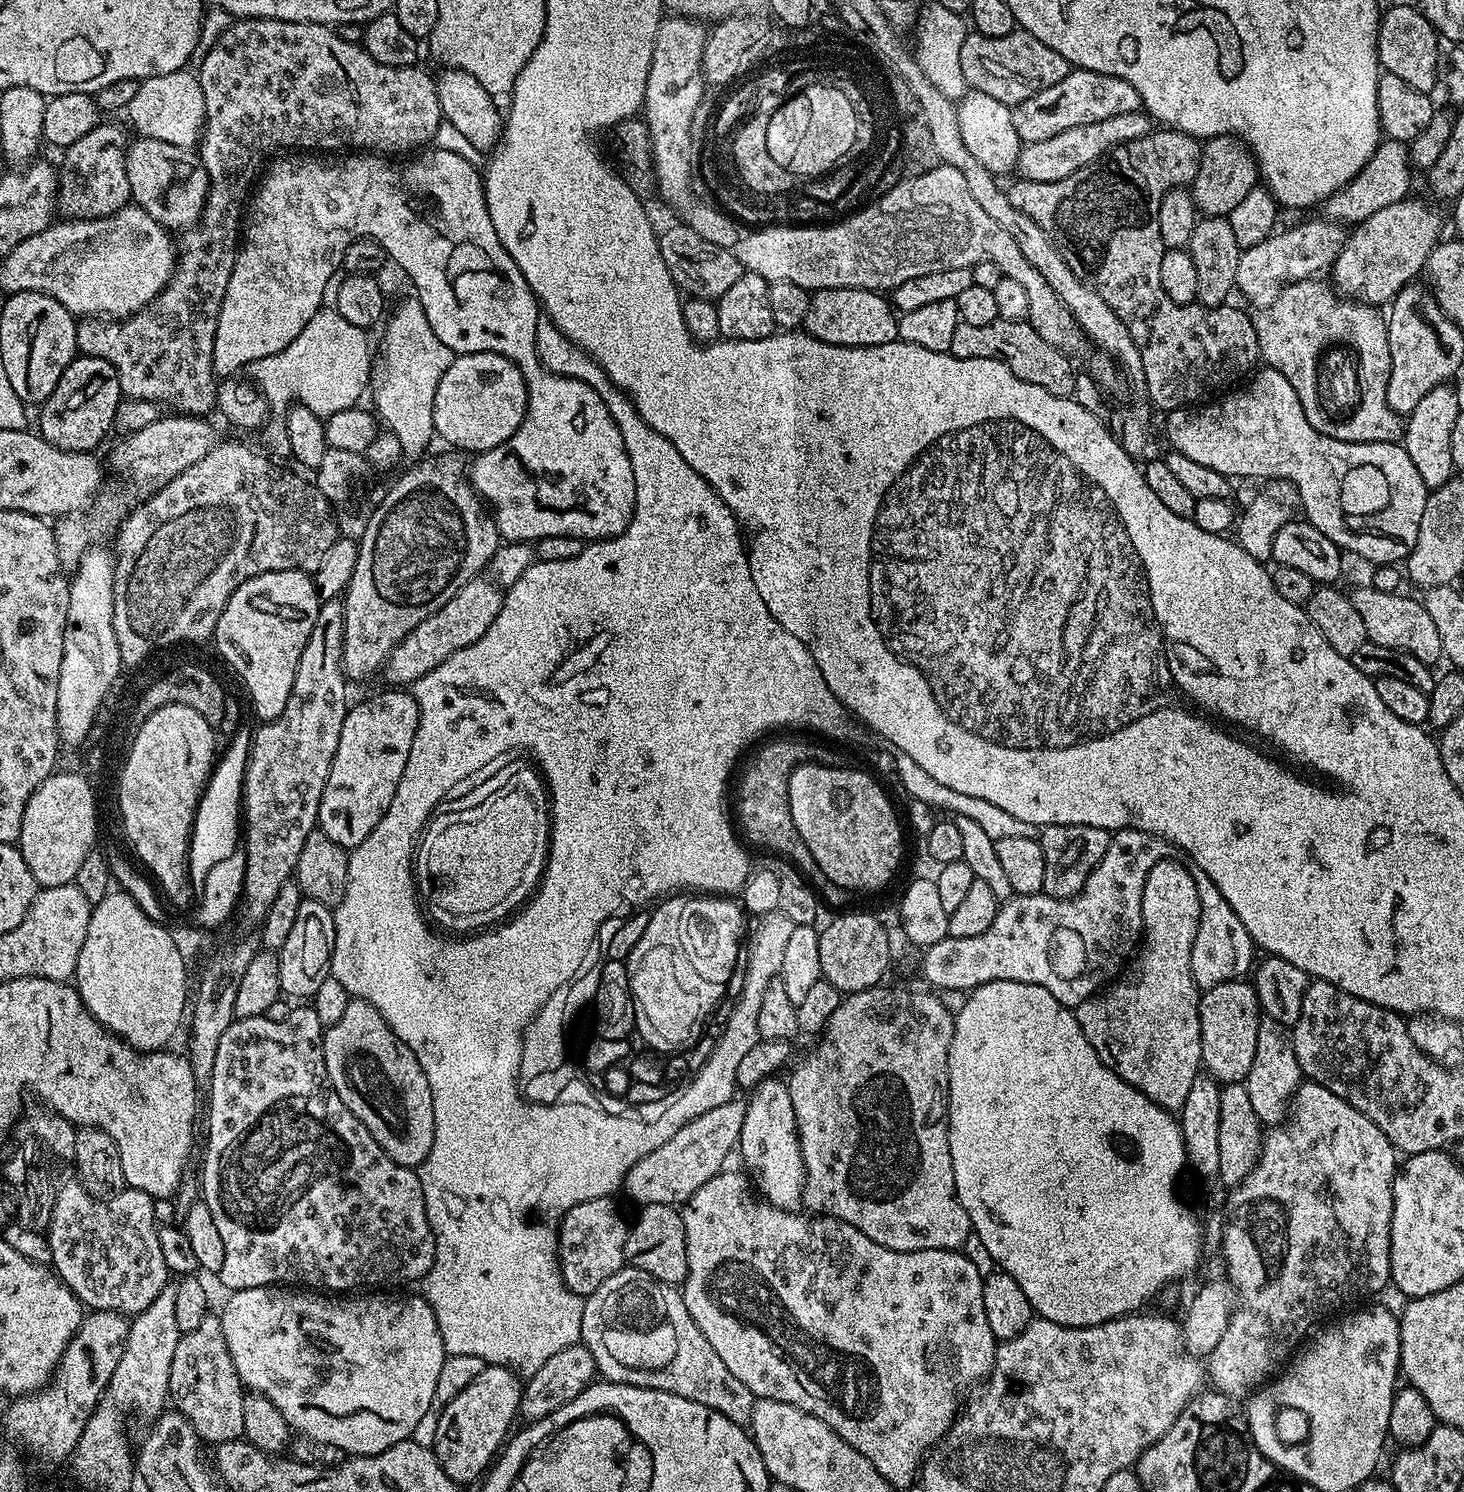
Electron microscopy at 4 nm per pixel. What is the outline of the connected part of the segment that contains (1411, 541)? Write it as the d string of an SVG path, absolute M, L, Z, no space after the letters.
M1264 366L1252 378L1245 388L1230 393L1225 400L1201 403L1195 410L1182 407L1167 413L1164 432L1171 447L1229 478L1257 476L1260 482L1287 480L1296 488L1299 507L1304 507L1303 515L1308 523L1322 530L1322 534L1345 553L1353 552L1369 560L1372 566L1407 561L1418 542L1418 526L1430 489L1422 482L1422 474L1418 474L1414 462L1410 462L1410 454L1406 454L1403 443L1359 444L1327 436L1314 430L1313 420L1306 418L1306 410L1302 410L1294 386L1290 386L1278 370Z

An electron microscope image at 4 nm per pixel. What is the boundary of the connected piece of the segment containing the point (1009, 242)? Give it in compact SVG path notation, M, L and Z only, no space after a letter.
M940 164L939 167L930 170L928 173L901 178L898 186L894 186L889 192L883 193L879 198L865 204L859 212L854 212L851 216L839 222L829 223L827 226L764 226L759 230L750 230L754 232L745 231L735 246L735 254L747 271L758 274L769 282L773 280L794 282L798 286L809 290L819 290L821 288L864 288L868 292L879 292L881 294L891 293L893 288L902 286L902 282L910 282L910 278L922 278L922 274L934 274L937 270L972 269L978 262L995 262L998 270L1002 270L1004 276L1014 278L1014 282L1019 282L1026 289L1026 294L1030 297L1030 314L1028 315L1027 323L1032 324L1034 330L1038 330L1038 334L1042 334L1042 338L1046 338L1046 342L1050 342L1055 348L1060 349L1065 354L1073 354L1072 352L1078 351L1083 344L1086 344L1083 330L1080 329L1078 322L1070 314L1068 307L1058 298L1058 294L1054 294L1054 290L1050 290L1050 282L1046 282L1046 278L1042 278L1042 274L1038 274L1038 270L1034 270L1034 266L1030 266L1030 262L1026 262L1026 258L1023 256L1022 250L1018 250L1018 242L1014 242L1013 236L1007 230L1002 230L1002 226L998 226L998 222L994 222L994 218L990 218L990 214L986 214L986 210L982 210L982 206L978 206L978 201L972 197L970 190L966 186L966 178L962 178L962 173L959 170L954 170L948 164Z

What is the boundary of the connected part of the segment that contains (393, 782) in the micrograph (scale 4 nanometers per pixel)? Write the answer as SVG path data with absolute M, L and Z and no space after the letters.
M408 690L380 692L361 704L353 703L342 722L338 750L330 766L326 786L322 790L320 809L316 815L319 831L346 850L357 848L382 822L382 814L394 802L394 790L406 770L410 746L418 730L418 702Z

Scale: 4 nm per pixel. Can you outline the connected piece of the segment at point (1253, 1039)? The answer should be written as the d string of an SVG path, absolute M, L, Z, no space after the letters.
M1247 979L1230 980L1227 984L1203 989L1200 997L1200 1037L1202 1064L1207 1075L1224 1084L1234 1084L1247 1077L1254 1062L1254 1046L1258 1046L1261 1019L1255 987Z

